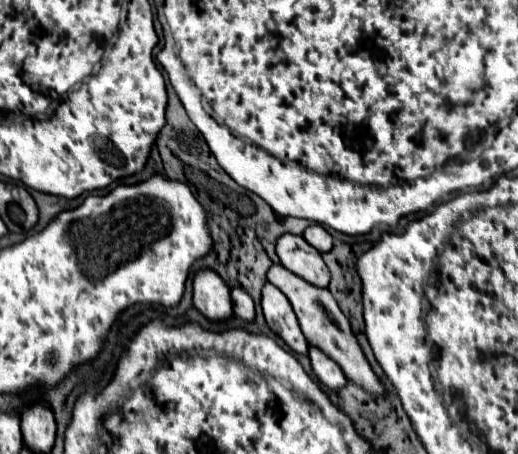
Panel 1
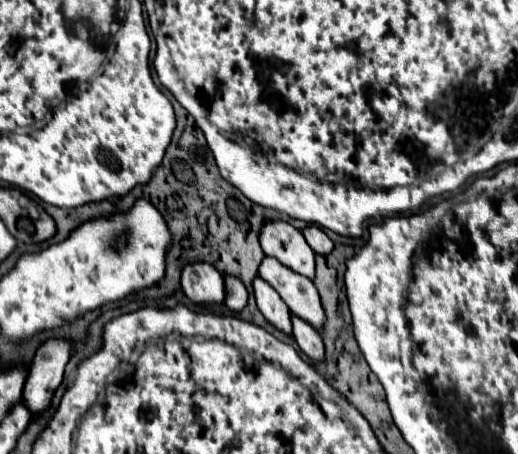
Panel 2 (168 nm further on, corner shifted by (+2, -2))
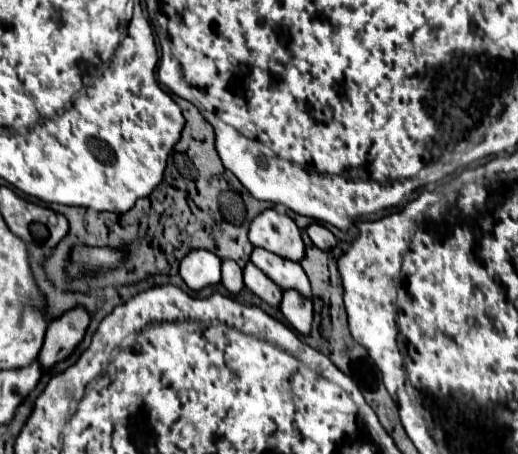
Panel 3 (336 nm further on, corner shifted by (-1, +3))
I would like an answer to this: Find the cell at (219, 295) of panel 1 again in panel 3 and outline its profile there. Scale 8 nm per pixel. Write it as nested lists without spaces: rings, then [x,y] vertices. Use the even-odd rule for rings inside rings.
[[[192,249],[180,261],[180,277],[190,289],[202,289],[220,283],[220,259],[206,249]]]

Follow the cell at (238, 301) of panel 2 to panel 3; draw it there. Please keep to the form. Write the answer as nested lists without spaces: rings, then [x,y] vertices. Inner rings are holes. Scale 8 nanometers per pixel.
[[[222,261],[222,283],[230,293],[238,293],[242,283],[242,269],[234,261]]]

